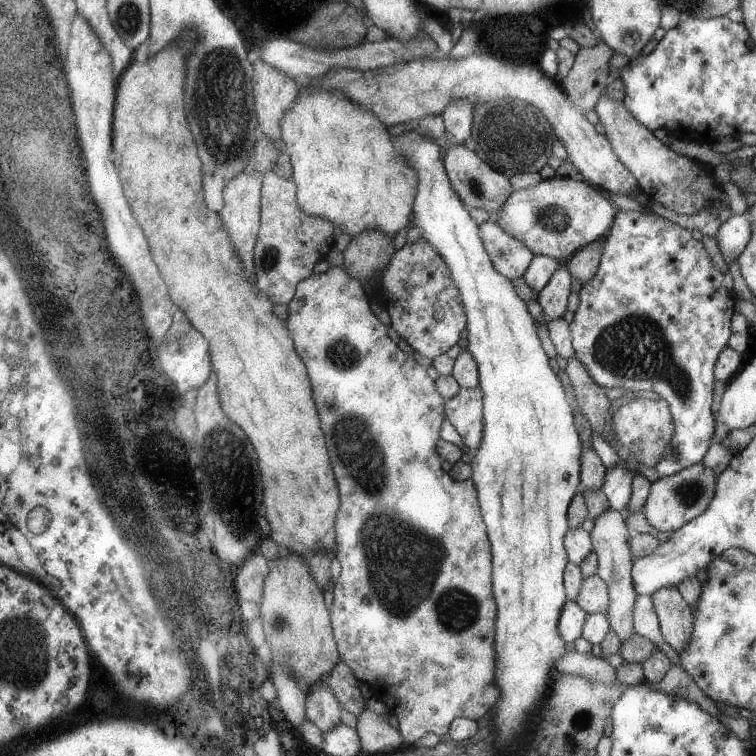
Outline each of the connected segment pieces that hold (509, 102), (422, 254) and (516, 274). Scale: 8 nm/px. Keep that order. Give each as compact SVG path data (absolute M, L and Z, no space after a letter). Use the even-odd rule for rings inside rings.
M504 97L500 100L500 118L494 118L494 112L498 112L498 100L478 102L473 110L474 126L465 145L476 151L492 170L510 180L519 173L538 173L547 165L556 139L549 121L537 107L519 99Z
M421 237L396 250L382 272L379 286L379 297L390 316L392 328L420 356L430 360L440 357L464 336L468 318L460 290L436 246Z
M491 218L479 226L483 246L495 266L495 270L505 278L514 281L524 277L535 255L527 248L526 244L519 242Z

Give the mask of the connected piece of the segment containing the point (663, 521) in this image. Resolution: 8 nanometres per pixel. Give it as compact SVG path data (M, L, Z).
M702 462L682 469L672 476L661 477L651 485L651 496L647 498L647 504L644 505L642 512L650 526L657 531L676 532L708 509L715 496L717 481L714 472Z

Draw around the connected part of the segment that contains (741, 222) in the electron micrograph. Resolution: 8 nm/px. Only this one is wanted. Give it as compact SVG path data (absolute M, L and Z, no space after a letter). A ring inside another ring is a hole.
M745 213L742 216L732 215L720 226L715 240L727 264L737 260L746 249L752 235L752 222Z

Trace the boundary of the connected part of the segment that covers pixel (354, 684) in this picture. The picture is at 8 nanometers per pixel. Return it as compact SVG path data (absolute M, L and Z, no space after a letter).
M344 660L334 666L334 670L324 678L324 683L330 687L343 708L354 716L360 716L360 712L366 708L367 700L360 693L359 682Z

